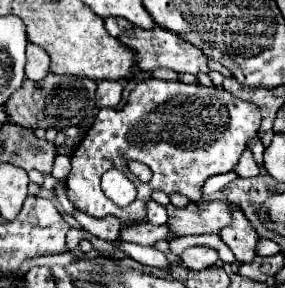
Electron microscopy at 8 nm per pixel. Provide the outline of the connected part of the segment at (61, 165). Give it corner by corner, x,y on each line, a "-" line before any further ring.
58,155
54,159
54,167
52,167
52,177
58,181
66,181
70,173
70,157
68,155

